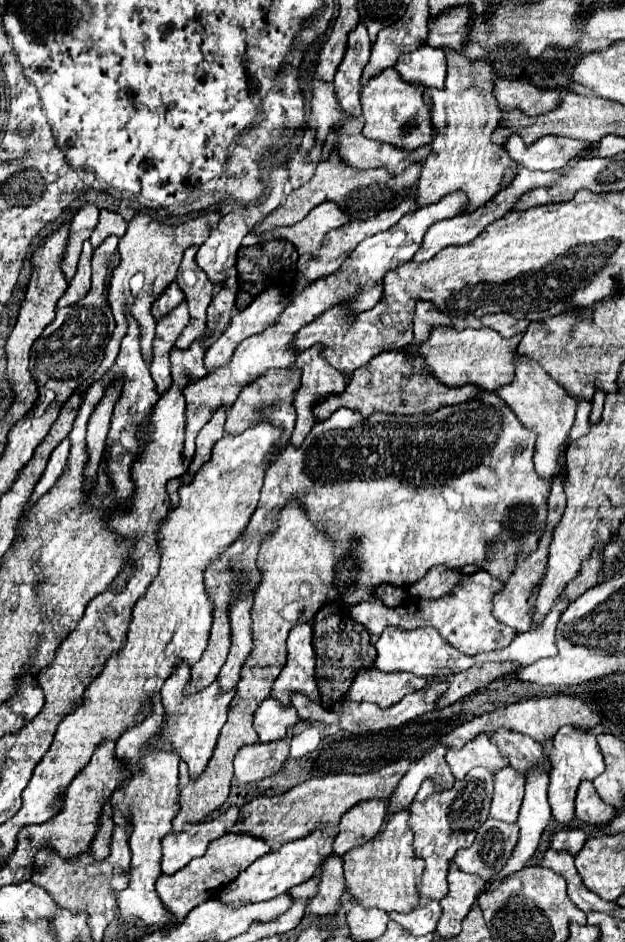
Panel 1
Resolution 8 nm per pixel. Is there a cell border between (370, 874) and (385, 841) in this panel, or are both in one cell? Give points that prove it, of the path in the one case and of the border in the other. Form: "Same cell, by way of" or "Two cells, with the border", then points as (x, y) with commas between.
Same cell, by way of (372, 875)

